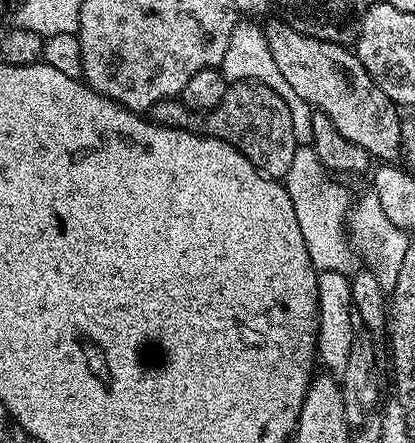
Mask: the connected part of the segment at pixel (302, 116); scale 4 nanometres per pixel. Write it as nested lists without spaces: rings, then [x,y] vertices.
[[[240,20],[235,23],[232,30],[231,39],[228,40],[227,51],[224,52],[224,60],[221,64],[222,75],[225,76],[227,83],[253,81],[264,84],[272,88],[287,104],[292,115],[292,132],[296,133],[296,142],[299,146],[313,145],[312,114],[313,107],[303,100],[287,82],[284,75],[278,69],[272,52],[268,48],[267,40],[263,29],[256,26],[252,20]]]

